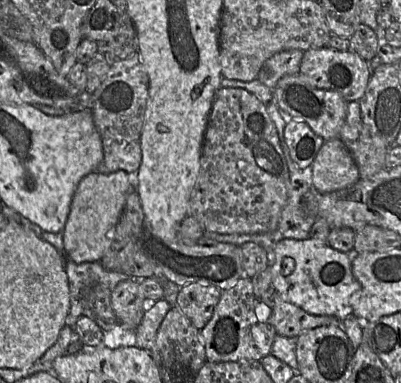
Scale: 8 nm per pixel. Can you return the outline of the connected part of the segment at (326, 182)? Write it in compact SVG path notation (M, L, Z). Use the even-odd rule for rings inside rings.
M339 138L326 140L312 165L313 187L319 193L330 193L354 185L359 179L358 167Z

